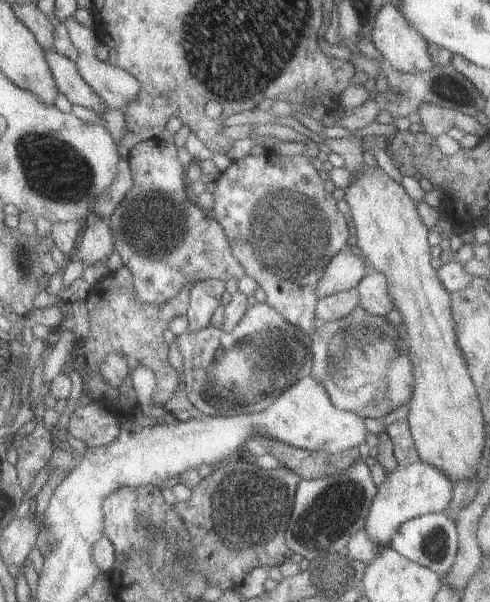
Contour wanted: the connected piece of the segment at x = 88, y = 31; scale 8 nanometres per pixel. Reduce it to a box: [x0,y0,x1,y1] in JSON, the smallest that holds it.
[62,16,139,110]

